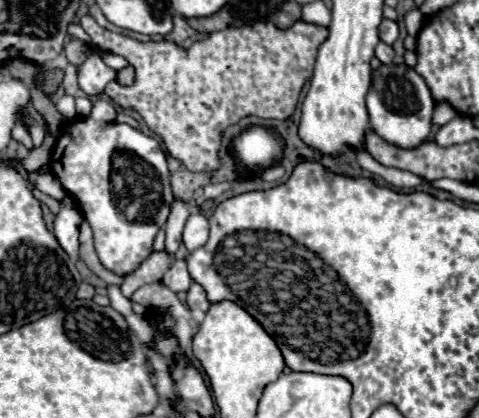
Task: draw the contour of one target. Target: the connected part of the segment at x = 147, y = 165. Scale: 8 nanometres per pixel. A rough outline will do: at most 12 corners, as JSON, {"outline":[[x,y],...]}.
{"outline":[[98,97],[50,171],[132,273],[174,201],[160,143]]}

